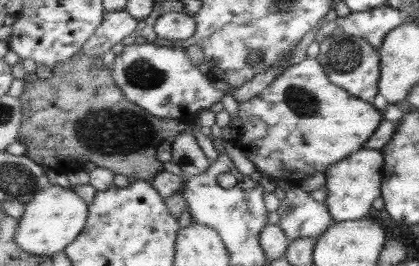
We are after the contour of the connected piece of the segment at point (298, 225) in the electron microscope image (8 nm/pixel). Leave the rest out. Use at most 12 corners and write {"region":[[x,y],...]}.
{"region":[[297,185],[279,199],[288,239],[318,237],[333,219]]}

